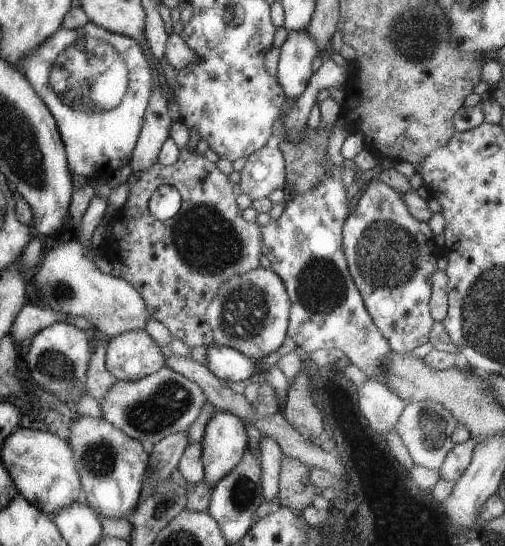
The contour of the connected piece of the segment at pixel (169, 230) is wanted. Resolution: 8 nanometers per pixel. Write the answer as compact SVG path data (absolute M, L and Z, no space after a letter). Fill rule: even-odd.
M189 145L180 149L179 157L172 165L164 166L156 162L142 173L132 172L127 181L127 201L117 211L118 217L112 223L114 252L108 258L113 265L111 274L124 279L140 293L150 315L168 327L176 339L180 339L188 347L194 347L215 343L212 327L207 322L206 308L218 293L218 287L222 287L222 283L226 283L234 275L258 269L263 254L261 227L256 221L244 220L242 210L236 204L238 187L230 183L229 175L220 171L214 162L210 162L196 150L189 149ZM161 185L174 187L182 196L180 211L166 221L156 219L149 210L151 195Z

